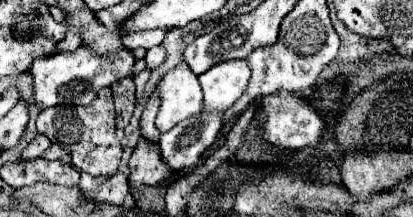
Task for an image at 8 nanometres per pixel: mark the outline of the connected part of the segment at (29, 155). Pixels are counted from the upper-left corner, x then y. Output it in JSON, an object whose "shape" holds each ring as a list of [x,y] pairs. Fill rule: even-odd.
{"shape":[[[38,134],[38,136],[36,136],[36,138],[22,150],[20,160],[34,160],[34,158],[38,158],[46,148],[50,148],[50,142],[46,140],[46,136]]]}

